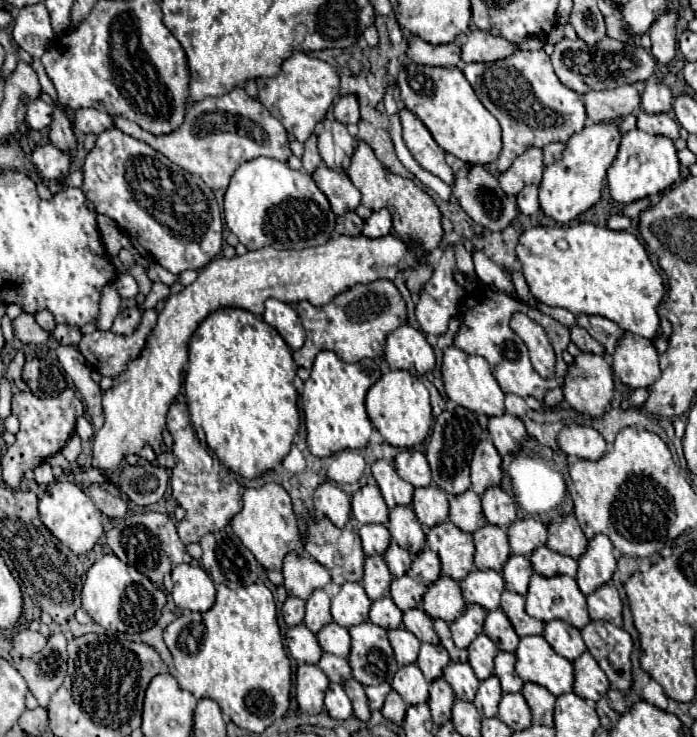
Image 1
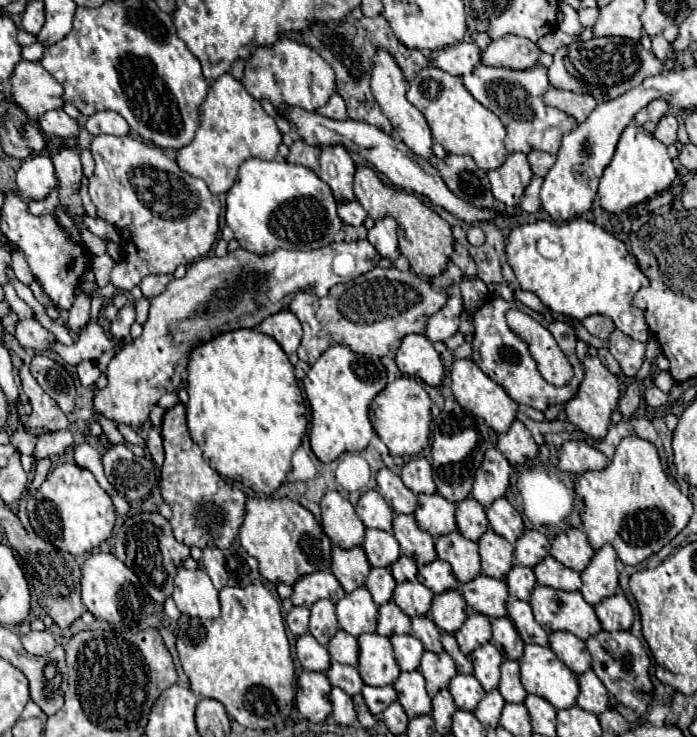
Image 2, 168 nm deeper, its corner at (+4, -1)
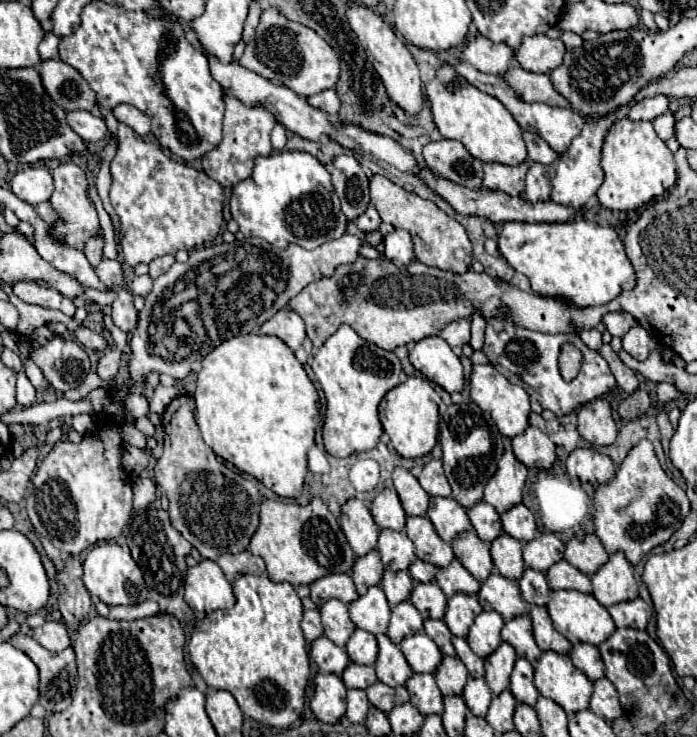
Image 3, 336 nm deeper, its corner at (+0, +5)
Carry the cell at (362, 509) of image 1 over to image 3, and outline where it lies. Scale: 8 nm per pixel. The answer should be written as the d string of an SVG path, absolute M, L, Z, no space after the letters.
M385 488L373 502L371 502L371 514L375 518L375 524L381 530L403 530L405 528L405 510L401 506L401 500L395 490Z

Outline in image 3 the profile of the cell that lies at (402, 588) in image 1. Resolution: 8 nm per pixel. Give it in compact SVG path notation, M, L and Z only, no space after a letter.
M433 582L417 584L411 592L411 602L421 612L423 618L439 618L441 620L447 610L447 596Z

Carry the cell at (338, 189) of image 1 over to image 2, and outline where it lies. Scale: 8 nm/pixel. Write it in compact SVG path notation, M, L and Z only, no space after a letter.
M351 200L351 202L339 202L337 204L337 214L339 218L345 222L345 224L353 224L353 226L359 226L363 224L365 220L365 210L361 208L361 204L357 200Z

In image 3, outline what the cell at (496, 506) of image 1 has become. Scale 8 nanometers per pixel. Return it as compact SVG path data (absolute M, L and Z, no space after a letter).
M517 504L505 514L501 514L501 520L503 520L503 530L521 542L529 542L537 536L535 518L523 504Z

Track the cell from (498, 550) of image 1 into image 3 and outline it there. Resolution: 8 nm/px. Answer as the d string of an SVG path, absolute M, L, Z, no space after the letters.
M501 534L493 544L491 544L491 556L495 562L495 568L499 570L501 576L509 580L519 580L525 572L525 562L521 558L521 542L511 538L509 534Z

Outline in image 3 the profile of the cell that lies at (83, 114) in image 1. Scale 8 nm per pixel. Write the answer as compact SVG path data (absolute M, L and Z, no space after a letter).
M119 104L117 108L113 108L113 114L119 122L129 124L139 136L147 136L151 132L151 120L131 104Z

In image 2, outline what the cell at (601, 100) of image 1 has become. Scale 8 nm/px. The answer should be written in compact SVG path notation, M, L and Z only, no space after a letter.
M549 88L543 100L547 106L555 106L569 116L575 116L577 122L583 122L597 106L597 98L593 98L591 94L573 94L559 88Z

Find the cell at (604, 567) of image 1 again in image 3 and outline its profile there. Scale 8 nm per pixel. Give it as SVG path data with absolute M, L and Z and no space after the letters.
M617 552L609 556L609 562L591 576L593 596L607 608L619 602L635 600L639 596L637 580L633 578L633 566L627 564L625 554Z

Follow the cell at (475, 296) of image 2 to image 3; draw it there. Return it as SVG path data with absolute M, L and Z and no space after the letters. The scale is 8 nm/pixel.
M475 314L471 318L471 346L473 350L483 350L483 338L485 338L485 320L481 314Z

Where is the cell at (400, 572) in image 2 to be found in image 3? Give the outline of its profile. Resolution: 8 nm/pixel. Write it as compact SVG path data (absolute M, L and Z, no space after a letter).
M417 560L417 562L409 568L409 574L411 574L411 578L413 578L415 582L427 584L427 582L433 582L433 580L435 580L437 568L435 568L433 564L427 564L427 562L423 562L423 560Z

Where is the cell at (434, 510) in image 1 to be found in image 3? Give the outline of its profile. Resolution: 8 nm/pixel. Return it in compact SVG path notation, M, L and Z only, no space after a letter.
M433 498L427 516L433 522L439 538L445 542L453 542L459 534L473 530L467 510L463 510L453 498Z

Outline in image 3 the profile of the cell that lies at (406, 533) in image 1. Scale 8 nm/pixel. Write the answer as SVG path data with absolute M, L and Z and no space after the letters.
M409 516L405 532L417 548L417 558L421 558L423 562L431 562L437 568L445 568L455 558L453 548L437 536L429 518L425 518L425 516L423 518L411 518Z

